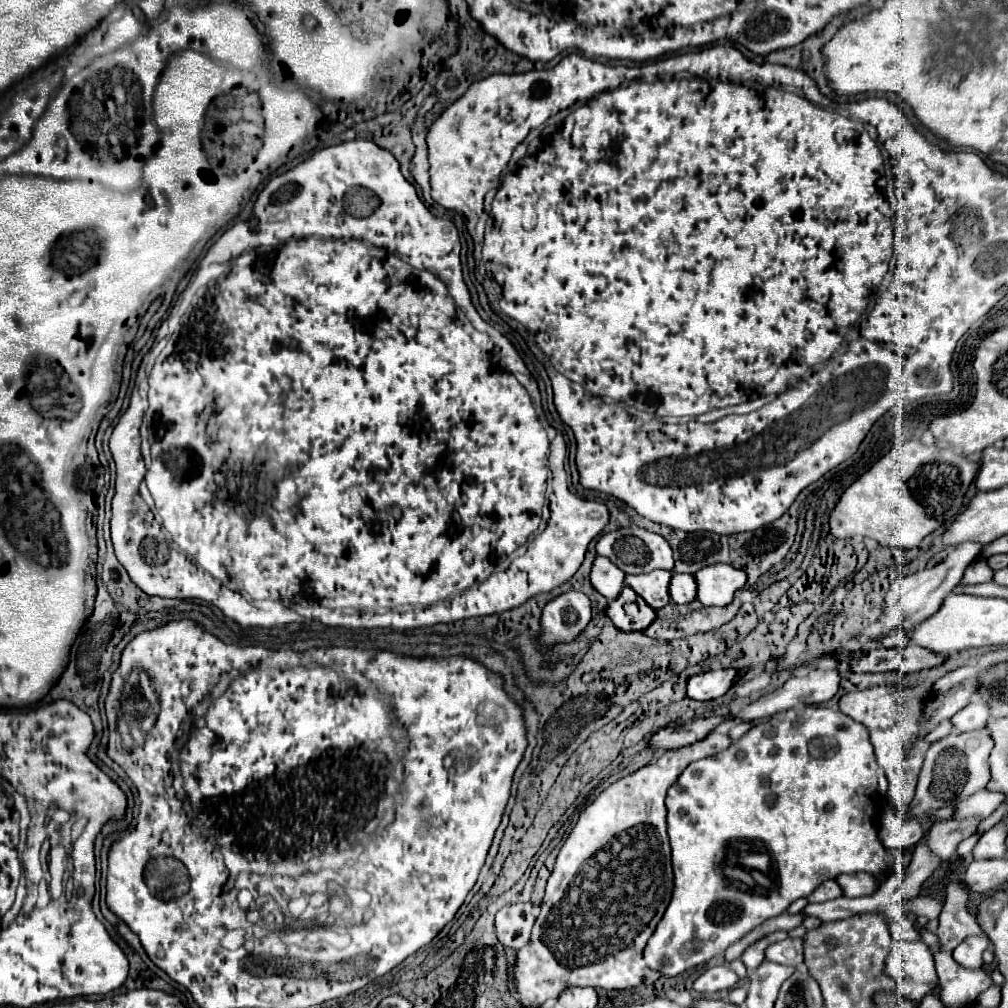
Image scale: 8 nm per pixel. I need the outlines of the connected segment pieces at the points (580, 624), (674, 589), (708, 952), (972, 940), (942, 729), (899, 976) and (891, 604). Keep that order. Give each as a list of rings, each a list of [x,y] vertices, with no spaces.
[[[567,591],[543,607],[541,623],[545,645],[555,645],[561,641],[575,639],[585,625],[591,621],[591,605],[585,593]]]
[[[673,575],[671,583],[669,583],[669,595],[673,603],[689,603],[695,599],[695,577],[693,575]]]
[[[797,707],[791,711],[783,711],[781,715],[773,715],[769,723],[757,723],[751,727],[739,741],[731,743],[725,751],[705,757],[701,761],[691,763],[683,775],[669,787],[667,793],[667,833],[671,839],[671,855],[673,855],[673,873],[675,873],[675,889],[671,903],[659,921],[653,937],[649,939],[645,947],[645,961],[651,969],[661,971],[663,975],[675,977],[691,967],[697,967],[701,963],[707,963],[709,959],[721,955],[729,945],[739,941],[743,935],[753,931],[753,927],[761,925],[763,921],[777,917],[785,913],[785,909],[799,897],[807,897],[813,893],[823,881],[835,879],[843,873],[857,873],[867,871],[871,875],[879,875],[891,867],[889,853],[881,845],[877,831],[879,831],[879,817],[881,817],[881,803],[877,793],[877,773],[879,765],[875,761],[873,743],[869,739],[869,733],[865,727],[861,727],[857,721],[849,719],[839,709],[831,707]]]
[[[971,935],[969,939],[965,939],[963,943],[959,943],[953,951],[953,959],[963,965],[963,967],[971,967],[977,969],[981,967],[981,953],[989,947],[989,941],[983,935]]]
[[[945,721],[945,723],[939,723],[923,741],[927,743],[927,745],[931,745],[931,743],[935,743],[935,739],[943,739],[947,733],[951,733],[951,723],[949,721]]]
[[[923,941],[897,943],[887,959],[885,971],[897,981],[899,993],[911,1001],[921,1001],[937,985],[933,955]]]
[[[973,541],[961,543],[955,549],[951,549],[949,555],[941,563],[937,563],[935,567],[923,569],[923,571],[913,573],[913,575],[907,575],[903,579],[897,579],[891,585],[891,591],[887,593],[887,599],[883,603],[883,617],[881,617],[881,621],[885,623],[885,633],[893,631],[893,629],[911,631],[915,623],[921,623],[927,617],[931,617],[933,611],[937,611],[941,607],[943,599],[961,583],[963,571],[967,569],[969,563],[973,563],[979,557],[981,549],[983,547],[979,543],[973,543]]]

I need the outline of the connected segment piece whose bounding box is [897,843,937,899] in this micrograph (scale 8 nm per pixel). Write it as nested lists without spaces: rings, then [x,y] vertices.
[[[919,843],[915,847],[913,861],[907,867],[903,885],[897,891],[899,899],[913,899],[913,897],[917,897],[921,885],[931,877],[931,873],[933,873],[935,867],[937,867],[937,857],[923,843]]]

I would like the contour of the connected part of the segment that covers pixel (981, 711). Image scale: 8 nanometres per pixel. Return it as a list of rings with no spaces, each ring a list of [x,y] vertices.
[[[971,701],[967,707],[957,711],[957,715],[953,715],[953,719],[949,721],[953,723],[955,733],[965,733],[965,731],[983,729],[987,725],[987,719],[989,719],[987,705],[981,701]]]

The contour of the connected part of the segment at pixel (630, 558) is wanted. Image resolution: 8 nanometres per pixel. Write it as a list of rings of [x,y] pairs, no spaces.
[[[635,525],[603,535],[597,541],[597,555],[609,557],[623,573],[637,575],[637,573],[649,573],[653,569],[667,569],[667,571],[673,569],[673,555],[671,555],[669,543],[661,535],[641,529],[641,527],[635,527]]]

